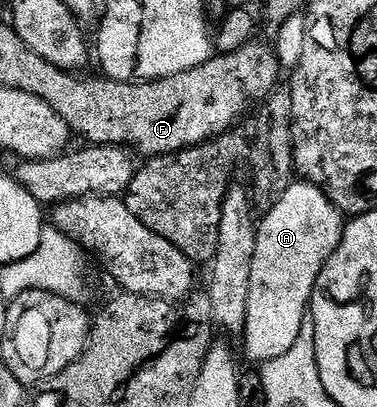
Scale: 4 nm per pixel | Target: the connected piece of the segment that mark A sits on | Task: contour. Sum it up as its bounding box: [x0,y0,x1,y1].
[241,181,344,365]

